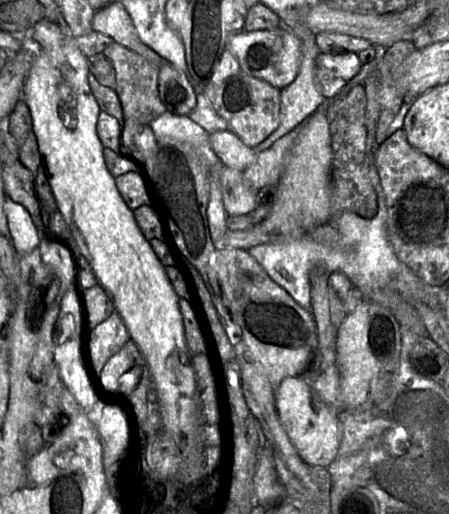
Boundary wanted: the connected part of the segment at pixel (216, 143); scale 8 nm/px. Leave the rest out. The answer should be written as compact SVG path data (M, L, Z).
M230 130L216 131L209 136L211 147L221 162L230 168L244 171L256 160L257 152L247 146L235 133Z

